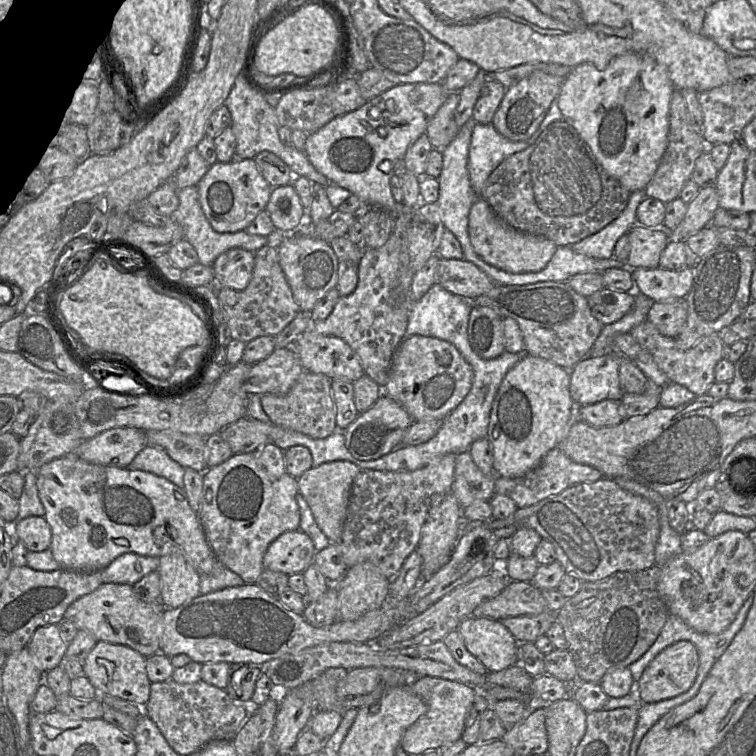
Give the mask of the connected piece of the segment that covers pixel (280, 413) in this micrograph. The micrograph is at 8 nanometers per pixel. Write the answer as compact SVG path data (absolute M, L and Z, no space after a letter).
M304 371L291 389L283 395L261 395L261 406L271 423L314 439L331 435L336 429L336 408L332 396L332 379L324 374Z

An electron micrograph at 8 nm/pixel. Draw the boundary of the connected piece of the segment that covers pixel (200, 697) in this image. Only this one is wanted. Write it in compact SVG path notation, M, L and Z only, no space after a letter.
M169 679L151 683L150 698L142 708L173 750L181 755L189 755L199 752L212 741L232 741L254 707L234 702L226 689L208 684L202 679L189 684Z

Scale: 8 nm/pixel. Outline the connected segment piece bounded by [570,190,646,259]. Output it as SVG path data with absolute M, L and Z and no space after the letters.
M645 190L631 192L626 207L617 218L598 232L570 245L572 250L593 258L611 258L617 240L637 223L636 209L645 196Z

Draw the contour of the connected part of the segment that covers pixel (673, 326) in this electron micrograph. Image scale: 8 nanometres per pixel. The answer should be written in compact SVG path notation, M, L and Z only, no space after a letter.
M685 299L654 301L647 318L665 336L676 337L687 321L687 304Z

